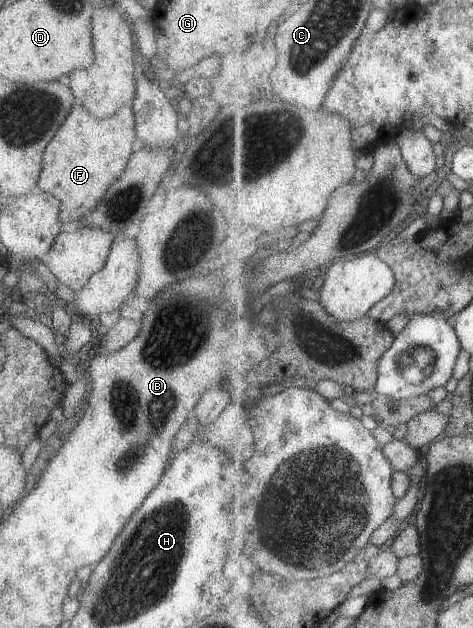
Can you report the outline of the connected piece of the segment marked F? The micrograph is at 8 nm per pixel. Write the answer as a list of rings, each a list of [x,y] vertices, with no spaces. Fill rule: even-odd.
[[[127,105],[112,116],[99,119],[83,107],[73,107],[55,137],[44,147],[36,189],[56,197],[62,229],[88,214],[103,199],[107,187],[121,175],[131,155],[131,139],[136,139],[134,125],[133,110]]]

